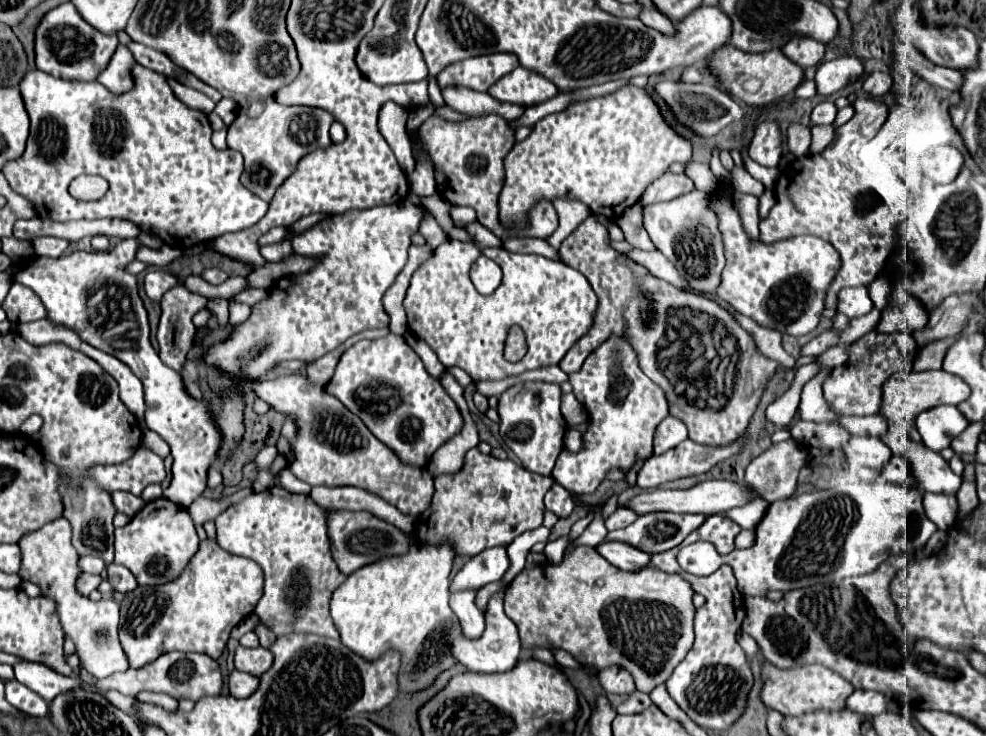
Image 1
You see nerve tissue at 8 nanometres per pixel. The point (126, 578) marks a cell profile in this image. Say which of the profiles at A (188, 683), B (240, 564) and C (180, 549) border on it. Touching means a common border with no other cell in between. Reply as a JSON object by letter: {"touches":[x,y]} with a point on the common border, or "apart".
{"A":"apart","B":{"touches":[131,591]},"C":{"touches":[129,570]}}

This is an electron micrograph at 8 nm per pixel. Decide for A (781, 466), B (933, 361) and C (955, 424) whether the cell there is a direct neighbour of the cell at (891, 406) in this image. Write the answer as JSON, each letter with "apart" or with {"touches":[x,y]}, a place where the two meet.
{"A":"apart","B":{"touches":[927,369]},"C":{"touches":[937,405]}}

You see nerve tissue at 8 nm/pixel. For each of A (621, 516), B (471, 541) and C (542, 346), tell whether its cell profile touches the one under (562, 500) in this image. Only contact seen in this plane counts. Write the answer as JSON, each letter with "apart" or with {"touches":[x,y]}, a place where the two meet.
{"A":"apart","B":{"touches":[544,496]},"C":"apart"}

